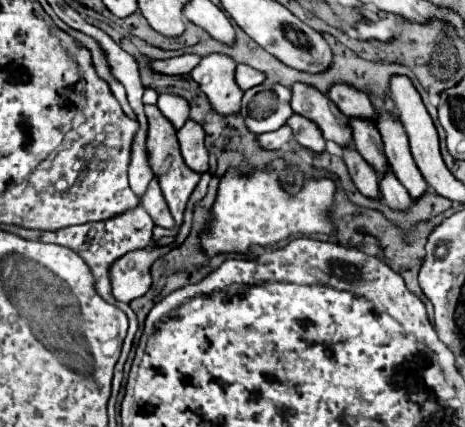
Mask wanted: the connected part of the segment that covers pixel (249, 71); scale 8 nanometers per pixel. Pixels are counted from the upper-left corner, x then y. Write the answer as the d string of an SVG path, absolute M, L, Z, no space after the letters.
M239 64L237 72L235 72L235 80L237 80L237 86L245 92L245 90L249 90L253 86L259 86L265 80L265 76L261 76L261 72L257 72L255 68Z

